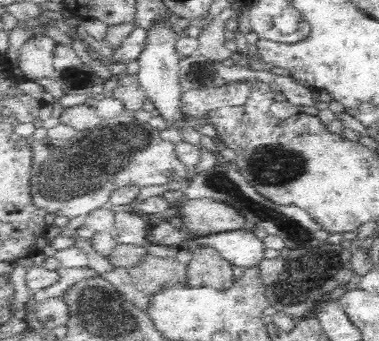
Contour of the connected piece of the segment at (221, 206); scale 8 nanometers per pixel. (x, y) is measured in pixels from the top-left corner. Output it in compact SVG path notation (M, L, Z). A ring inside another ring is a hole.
M209 198L184 199L180 215L183 229L190 237L208 237L241 230L246 221L232 206Z

